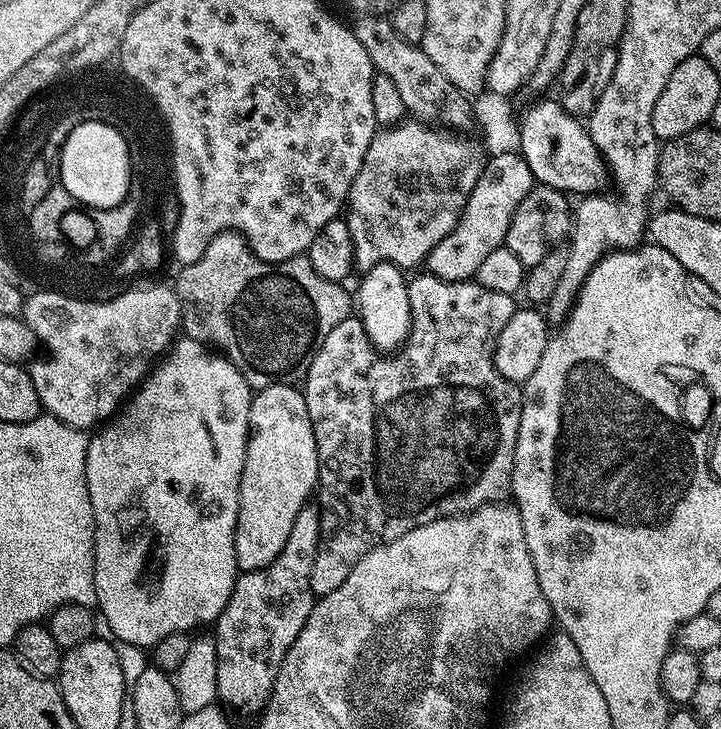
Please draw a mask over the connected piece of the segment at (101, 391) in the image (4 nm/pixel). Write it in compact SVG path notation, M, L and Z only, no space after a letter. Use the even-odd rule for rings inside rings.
M152 284L149 288L132 288L129 292L124 290L117 295L110 295L106 300L80 299L57 291L33 291L24 301L22 319L28 324L30 330L34 330L39 347L43 351L44 348L48 351L48 356L42 357L43 355L41 355L39 358L33 359L28 368L30 378L34 382L34 390L38 390L41 409L51 419L60 420L63 424L69 424L71 428L81 430L92 430L97 426L103 425L127 401L133 389L143 381L153 365L172 347L182 328L180 323L180 298L176 293L175 287L168 285L167 288L164 284Z

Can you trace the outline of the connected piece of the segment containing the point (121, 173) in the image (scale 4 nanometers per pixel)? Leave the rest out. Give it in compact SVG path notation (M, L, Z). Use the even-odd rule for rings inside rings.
M92 120L76 126L60 149L59 164L59 183L76 202L89 209L116 207L128 198L131 156L123 132L112 123Z

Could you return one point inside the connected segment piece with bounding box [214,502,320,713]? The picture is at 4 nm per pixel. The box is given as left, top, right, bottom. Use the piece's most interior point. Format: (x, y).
(268, 607)

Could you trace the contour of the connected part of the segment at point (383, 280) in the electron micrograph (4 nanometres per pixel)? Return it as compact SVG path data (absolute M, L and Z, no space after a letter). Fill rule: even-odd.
M379 264L359 278L360 285L354 288L354 308L370 342L381 354L399 352L412 333L412 307L405 273L397 264Z

